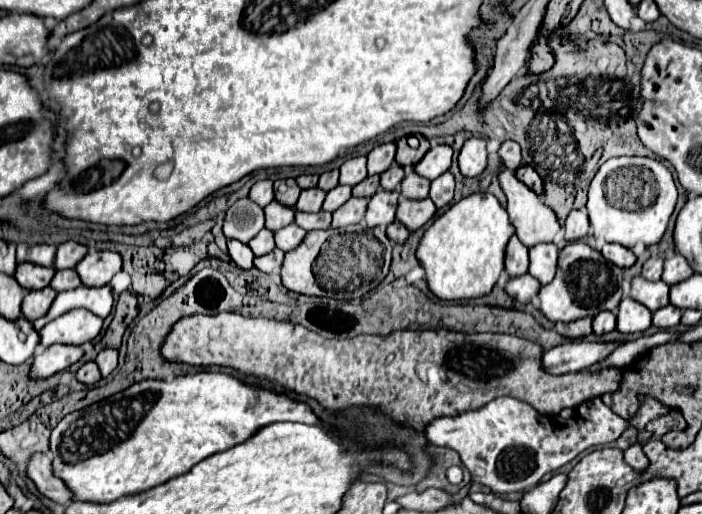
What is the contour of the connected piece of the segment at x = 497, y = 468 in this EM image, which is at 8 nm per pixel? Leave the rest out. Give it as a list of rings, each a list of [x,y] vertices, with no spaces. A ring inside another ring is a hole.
[[[639,395],[641,407],[631,421],[615,415],[599,397],[581,403],[575,409],[575,417],[567,423],[559,415],[541,415],[529,403],[515,397],[497,397],[485,407],[465,411],[455,417],[439,417],[425,427],[431,445],[451,447],[459,451],[461,461],[471,471],[473,481],[487,485],[497,495],[527,491],[535,487],[545,473],[555,473],[581,451],[593,445],[605,445],[615,441],[629,425],[643,431],[643,427],[673,409],[657,403],[647,395]]]

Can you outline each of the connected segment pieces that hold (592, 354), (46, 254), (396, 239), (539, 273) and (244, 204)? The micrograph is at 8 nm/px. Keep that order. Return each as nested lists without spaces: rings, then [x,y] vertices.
[[[569,341],[555,349],[545,351],[543,367],[547,367],[545,371],[549,371],[553,375],[569,373],[569,371],[583,371],[583,369],[603,361],[605,357],[609,357],[619,345],[623,345],[623,343],[619,343],[619,341],[611,341],[611,343]]]
[[[19,243],[17,245],[17,263],[31,261],[31,263],[37,263],[43,267],[53,267],[55,265],[55,251],[57,251],[55,243],[37,243],[37,245]]]
[[[393,221],[393,223],[387,227],[387,237],[389,237],[393,243],[405,243],[407,237],[409,237],[409,231],[407,231],[407,227],[403,227],[399,221]]]
[[[539,243],[529,249],[529,257],[531,257],[529,273],[535,279],[539,279],[543,285],[551,283],[557,271],[557,259],[559,259],[557,247],[553,243]]]
[[[239,199],[227,209],[223,233],[229,239],[249,243],[263,227],[265,227],[263,209],[257,203],[251,203],[251,199]]]

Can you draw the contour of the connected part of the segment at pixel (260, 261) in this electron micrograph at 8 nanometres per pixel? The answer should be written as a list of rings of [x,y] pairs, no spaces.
[[[273,249],[263,257],[255,257],[255,267],[263,273],[279,273],[283,267],[283,259],[285,259],[285,253],[281,249]]]

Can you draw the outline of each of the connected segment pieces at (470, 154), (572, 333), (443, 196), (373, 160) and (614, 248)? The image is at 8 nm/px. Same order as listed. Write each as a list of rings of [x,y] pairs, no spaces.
[[[471,137],[465,141],[459,153],[459,169],[463,177],[477,177],[487,167],[487,147],[485,139]]]
[[[577,319],[577,321],[571,321],[571,323],[555,323],[555,329],[563,337],[569,337],[569,339],[579,339],[579,337],[593,333],[591,319]]]
[[[447,171],[441,177],[437,177],[435,181],[431,181],[431,195],[429,197],[437,207],[445,207],[453,199],[453,189],[455,189],[455,179]]]
[[[383,143],[379,147],[375,147],[369,155],[367,155],[367,169],[369,175],[381,175],[383,171],[387,171],[391,167],[391,163],[395,161],[395,143]]]
[[[607,243],[607,245],[601,249],[601,253],[603,253],[603,257],[605,257],[607,261],[615,263],[617,267],[631,267],[631,265],[635,263],[635,255],[633,255],[627,247],[623,247],[623,245],[619,245],[619,243]]]

